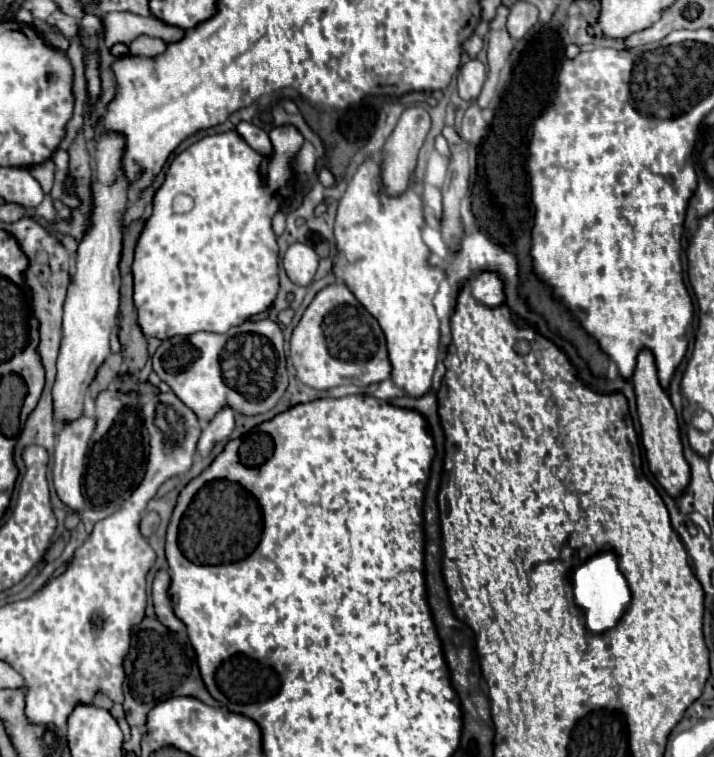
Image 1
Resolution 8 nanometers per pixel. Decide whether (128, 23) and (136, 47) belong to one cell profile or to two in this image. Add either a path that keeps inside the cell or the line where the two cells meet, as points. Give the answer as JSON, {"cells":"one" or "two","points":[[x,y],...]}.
{"cells":"two","points":[[128,44],[130,43],[130,40],[134,39],[134,36],[139,36],[142,34],[157,36],[158,38],[161,38],[166,44]]}

